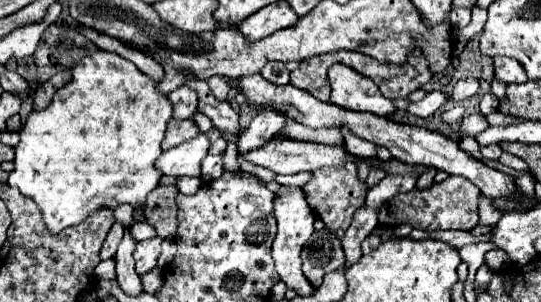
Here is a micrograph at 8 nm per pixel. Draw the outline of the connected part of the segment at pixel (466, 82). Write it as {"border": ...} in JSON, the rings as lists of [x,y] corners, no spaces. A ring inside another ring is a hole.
{"border":[[[462,78],[454,84],[454,90],[452,90],[452,100],[454,102],[462,102],[470,96],[476,94],[476,90],[480,88],[480,82],[476,78]]]}

